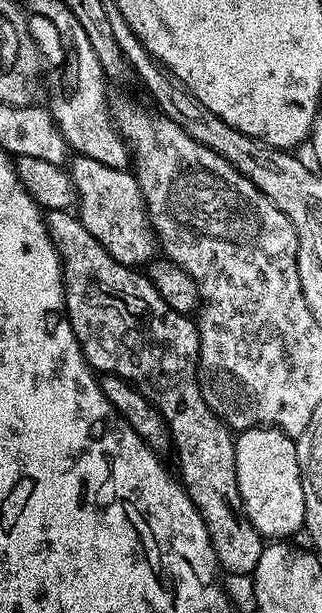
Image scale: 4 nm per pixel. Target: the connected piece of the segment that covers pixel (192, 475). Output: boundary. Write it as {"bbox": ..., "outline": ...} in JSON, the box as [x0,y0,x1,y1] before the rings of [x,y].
{"bbox":[45,210,264,574],"outline":[[[49,210],[45,213],[45,218],[48,234],[56,246],[59,256],[62,258],[62,285],[66,291],[66,317],[80,342],[84,358],[89,362],[95,373],[118,376],[121,380],[127,380],[129,384],[134,385],[134,389],[162,416],[162,421],[166,424],[166,430],[170,434],[172,453],[174,452],[175,458],[178,459],[177,475],[180,477],[182,487],[185,488],[188,495],[192,498],[200,518],[204,518],[204,522],[208,526],[208,538],[212,538],[212,546],[216,550],[219,569],[226,574],[253,574],[259,571],[262,563],[264,538],[258,533],[256,526],[252,526],[252,522],[246,517],[246,511],[240,498],[240,486],[236,482],[236,450],[234,449],[236,436],[232,429],[210,409],[208,402],[204,402],[204,394],[198,381],[200,338],[198,337],[197,323],[189,315],[172,310],[172,306],[168,306],[168,302],[164,302],[164,298],[160,298],[156,286],[152,286],[152,282],[145,274],[116,262],[116,258],[112,258],[112,254],[108,254],[108,250],[104,250],[104,246],[100,241],[92,238],[92,234],[88,234],[88,230],[84,230],[84,226],[79,222],[77,215],[73,211]]]}

